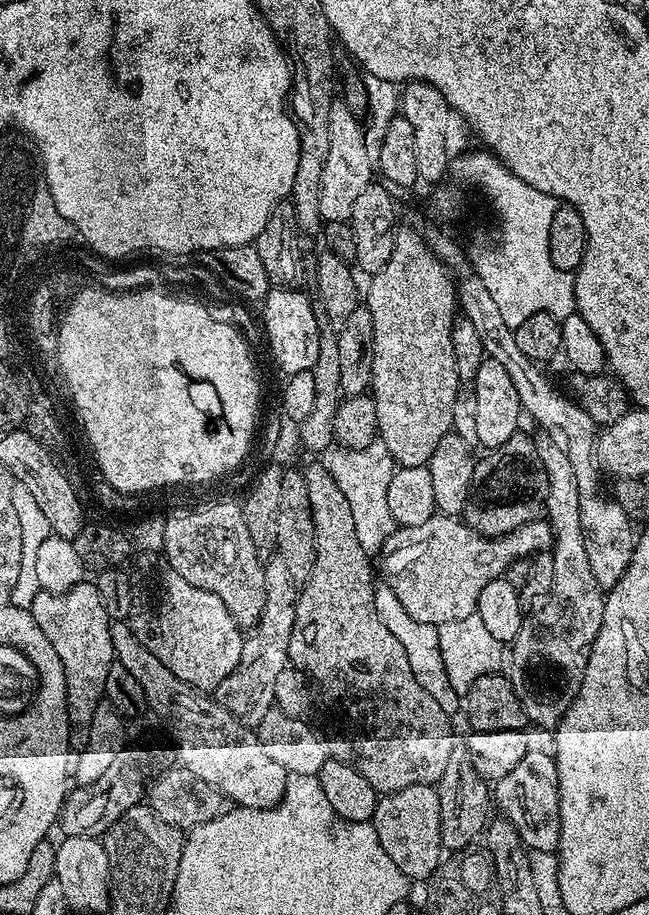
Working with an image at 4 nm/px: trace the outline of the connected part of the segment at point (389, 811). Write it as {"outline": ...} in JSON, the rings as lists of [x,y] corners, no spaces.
{"outline":[[[433,785],[406,786],[406,790],[381,795],[370,823],[390,862],[394,862],[409,881],[424,882],[434,874],[442,859],[442,822],[438,794]]]}

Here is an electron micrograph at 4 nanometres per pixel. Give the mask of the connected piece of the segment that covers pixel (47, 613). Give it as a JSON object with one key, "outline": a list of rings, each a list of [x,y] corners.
{"outline":[[[81,582],[65,592],[41,590],[31,610],[34,622],[42,626],[42,634],[46,634],[54,654],[58,654],[58,662],[62,662],[68,703],[68,747],[82,749],[88,741],[90,722],[94,722],[94,710],[105,699],[106,674],[110,674],[114,662],[112,629],[102,598],[98,598],[95,583]]]}

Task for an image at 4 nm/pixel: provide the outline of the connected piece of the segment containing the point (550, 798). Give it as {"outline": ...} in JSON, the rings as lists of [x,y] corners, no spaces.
{"outline":[[[529,750],[526,758],[506,774],[506,778],[495,781],[494,804],[500,807],[499,815],[518,830],[524,847],[532,852],[556,852],[560,847],[560,787],[558,766],[551,751]]]}

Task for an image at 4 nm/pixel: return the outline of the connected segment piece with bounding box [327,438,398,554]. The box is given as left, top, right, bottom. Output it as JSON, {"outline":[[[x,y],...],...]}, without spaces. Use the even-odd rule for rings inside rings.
{"outline":[[[379,438],[361,448],[341,447],[339,451],[331,453],[333,456],[332,460],[327,461],[328,469],[332,471],[334,482],[338,482],[338,490],[342,490],[342,494],[346,494],[346,502],[350,502],[350,511],[354,513],[354,534],[358,534],[358,542],[362,542],[362,550],[369,554],[379,553],[386,538],[390,538],[390,534],[398,527],[396,519],[390,514],[390,506],[386,502],[386,490],[390,490],[390,478],[394,471],[392,455]]]}

